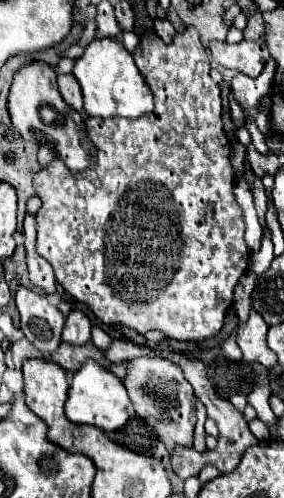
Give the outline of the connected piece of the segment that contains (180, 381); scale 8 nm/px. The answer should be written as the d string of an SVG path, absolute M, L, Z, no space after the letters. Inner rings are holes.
M133 358L125 362L125 378L123 384L133 402L135 414L145 420L157 434L157 438L165 444L169 456L175 448L191 448L193 446L193 430L195 430L195 394L189 382L177 366L165 358Z

